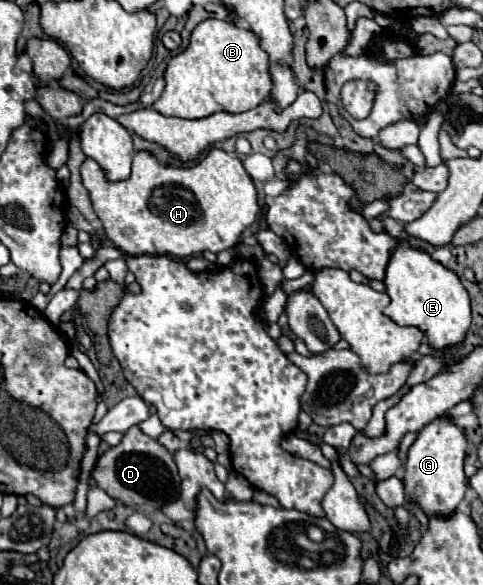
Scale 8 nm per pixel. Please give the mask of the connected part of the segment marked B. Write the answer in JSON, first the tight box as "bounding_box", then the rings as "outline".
{"bounding_box":[154,19,272,119],"outline":[[[206,19],[190,35],[188,47],[174,55],[166,67],[166,87],[154,109],[162,115],[184,119],[206,117],[220,109],[240,113],[270,97],[272,75],[270,57],[260,47],[260,37],[252,29],[242,29],[230,21]]]}

